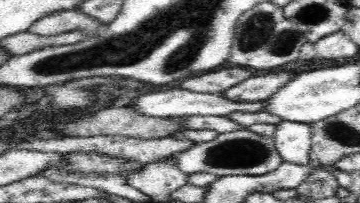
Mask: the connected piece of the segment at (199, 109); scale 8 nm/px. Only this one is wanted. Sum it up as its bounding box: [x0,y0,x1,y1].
[124,88,266,118]

